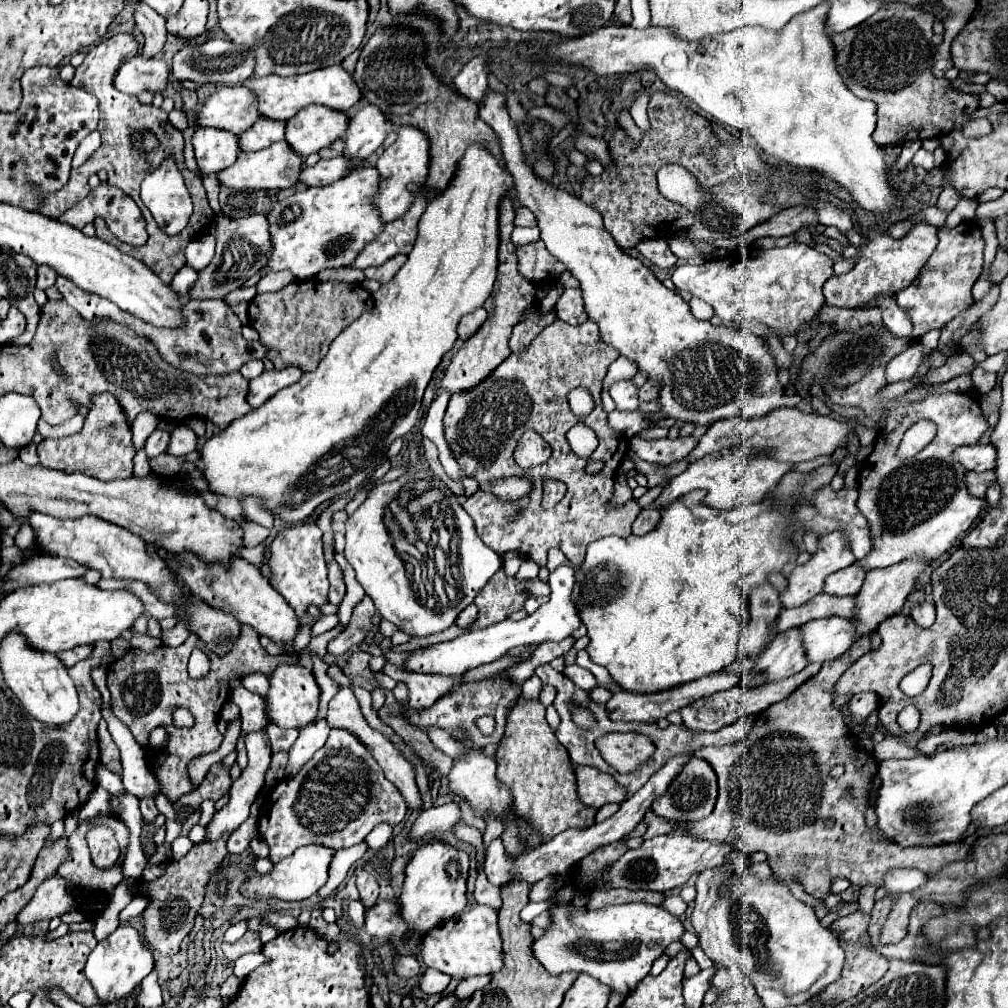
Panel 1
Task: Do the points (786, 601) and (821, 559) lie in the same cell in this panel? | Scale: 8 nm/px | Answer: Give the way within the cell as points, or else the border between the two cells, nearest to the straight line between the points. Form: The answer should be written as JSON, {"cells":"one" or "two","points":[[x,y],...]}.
{"cells":"one","points":[[805,587]]}

